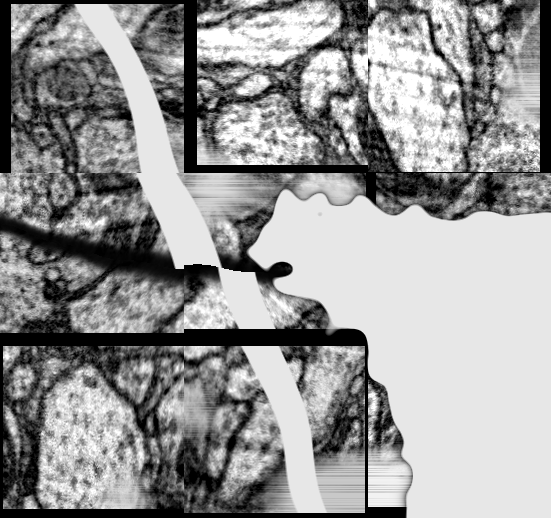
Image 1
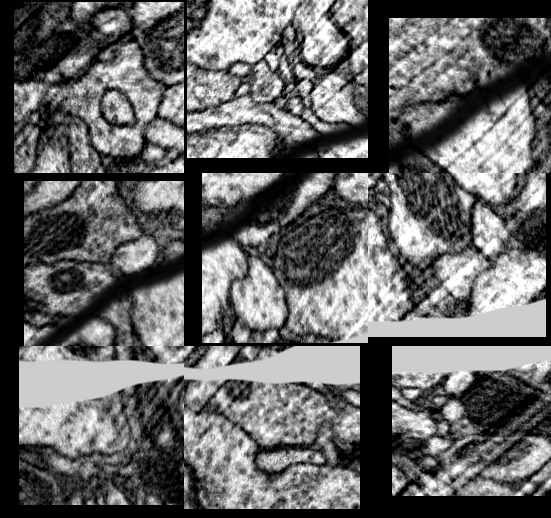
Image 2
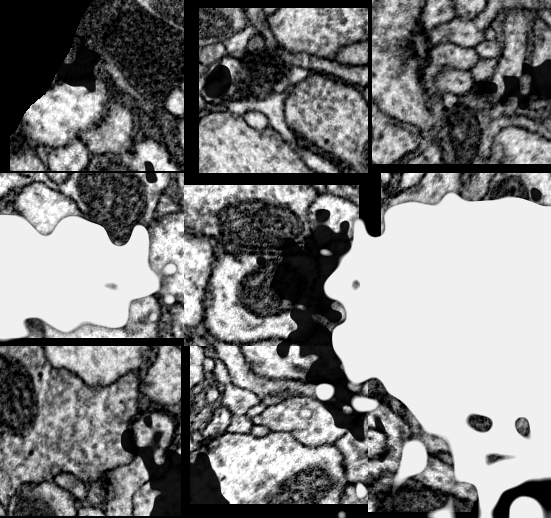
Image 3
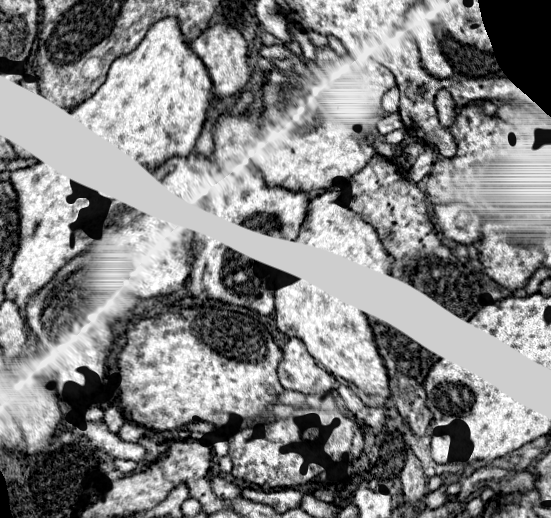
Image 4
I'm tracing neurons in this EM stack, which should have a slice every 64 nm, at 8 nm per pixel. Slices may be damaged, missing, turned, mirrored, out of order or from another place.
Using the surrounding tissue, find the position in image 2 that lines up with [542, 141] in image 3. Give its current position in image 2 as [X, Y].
[89, 452]

